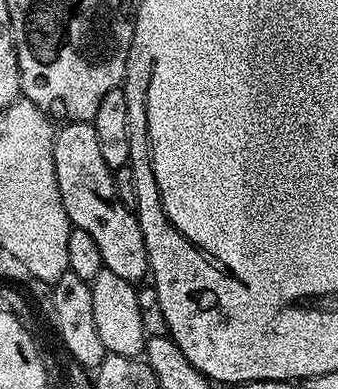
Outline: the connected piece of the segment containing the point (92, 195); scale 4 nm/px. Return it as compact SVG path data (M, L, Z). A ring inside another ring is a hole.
M69 121L56 129L54 139L54 171L58 175L58 191L62 195L62 207L66 207L66 215L73 226L85 229L94 235L94 243L98 243L98 251L102 251L102 263L105 269L114 271L121 279L133 283L149 276L146 243L142 243L142 227L138 227L135 212L119 198L116 190L114 170L106 167L102 160L98 139L94 135L94 127L90 121Z

